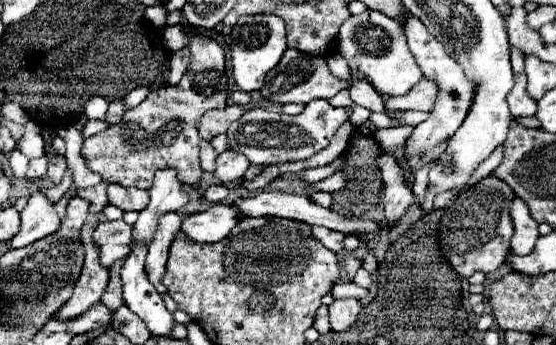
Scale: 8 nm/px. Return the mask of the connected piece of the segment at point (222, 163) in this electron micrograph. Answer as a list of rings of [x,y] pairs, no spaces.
[[[227,149],[217,157],[217,167],[215,167],[213,175],[215,175],[217,183],[227,185],[227,183],[233,183],[233,181],[241,179],[247,169],[249,169],[247,159],[243,155],[239,155],[237,151]]]

